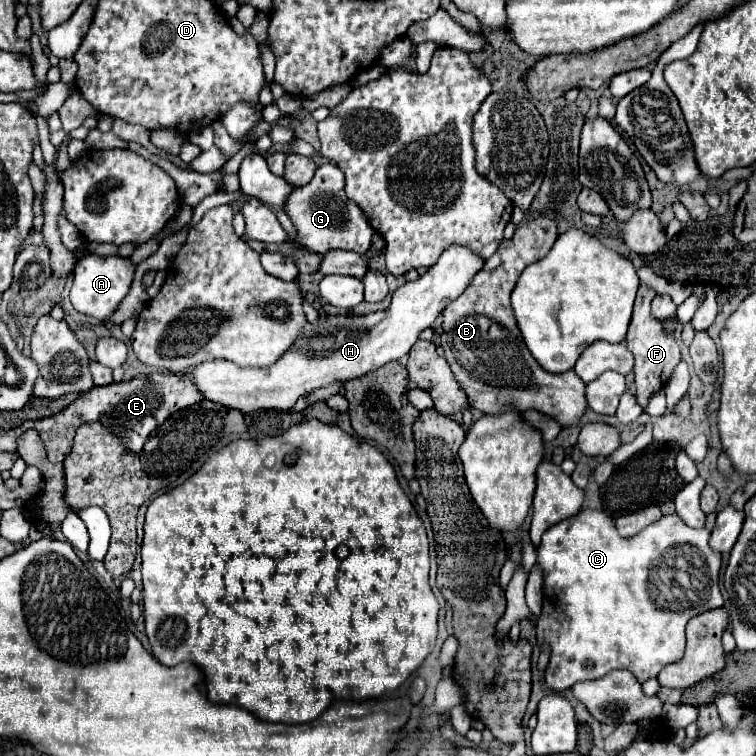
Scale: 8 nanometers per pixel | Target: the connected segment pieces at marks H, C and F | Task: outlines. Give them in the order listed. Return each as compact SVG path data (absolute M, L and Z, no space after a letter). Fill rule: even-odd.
M452 245L448 247L440 259L416 281L408 281L402 287L398 287L392 295L392 303L386 311L376 311L368 315L320 315L318 323L306 323L304 331L300 331L300 339L296 341L296 347L292 351L286 351L280 361L276 361L272 367L240 367L230 361L212 361L212 363L202 363L188 373L194 377L196 385L200 391L206 395L206 399L220 403L230 409L238 409L242 413L254 413L254 411L266 411L266 409L276 409L276 411L288 411L298 397L308 395L312 389L318 389L322 385L328 385L332 381L350 381L360 375L366 375L368 371L374 371L388 361L396 361L412 349L416 343L418 335L422 329L432 327L434 319L440 315L440 311L452 301L458 299L460 293L468 287L468 283L474 279L474 275L484 267L484 259L476 255L476 251L468 251L464 245Z
M582 509L576 517L550 527L542 535L542 543L536 551L536 563L544 571L546 587L544 607L536 623L536 631L540 643L546 641L552 645L552 657L546 667L548 687L564 691L578 681L598 679L612 669L628 669L640 683L644 683L646 679L656 677L666 665L680 661L686 647L686 623L704 611L724 605L718 583L722 555L716 555L716 551L710 549L708 539L710 529L686 527L676 513L662 515L660 521L648 525L640 531L640 535L632 537L620 537L612 517L604 511L592 509ZM648 587L672 587L672 603L676 603L676 609L680 611L672 611L672 607L666 605L666 597L654 597Z
M644 283L638 287L638 297L636 297L636 303L634 303L634 313L632 313L632 321L630 321L630 327L628 327L628 335L626 335L626 345L628 349L634 353L634 359L636 359L636 365L634 365L634 375L636 375L636 397L638 397L638 403L642 407L648 405L648 399L654 391L658 391L664 381L672 375L674 367L680 363L680 347L676 343L675 339L664 333L662 321L656 319L650 311L650 301L654 299L656 291L646 287Z

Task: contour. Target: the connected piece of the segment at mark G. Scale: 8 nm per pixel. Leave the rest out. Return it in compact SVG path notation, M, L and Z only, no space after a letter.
M332 163L318 167L314 179L308 185L292 189L292 195L288 195L284 201L284 213L296 215L296 245L308 253L326 255L328 251L342 249L364 255L372 243L374 229L370 227L364 211L360 211L360 207L346 197L344 173Z

